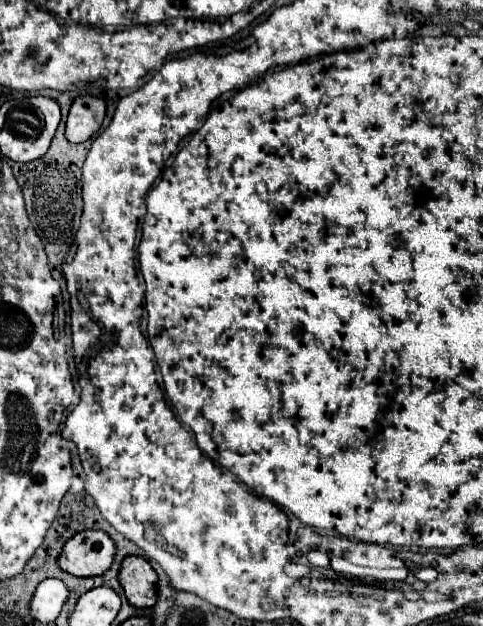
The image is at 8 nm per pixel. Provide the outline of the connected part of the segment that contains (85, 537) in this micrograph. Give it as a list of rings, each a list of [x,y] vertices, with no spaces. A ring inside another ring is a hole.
[[[84,530],[74,534],[58,556],[58,566],[78,578],[104,574],[114,560],[114,542],[102,530]]]

